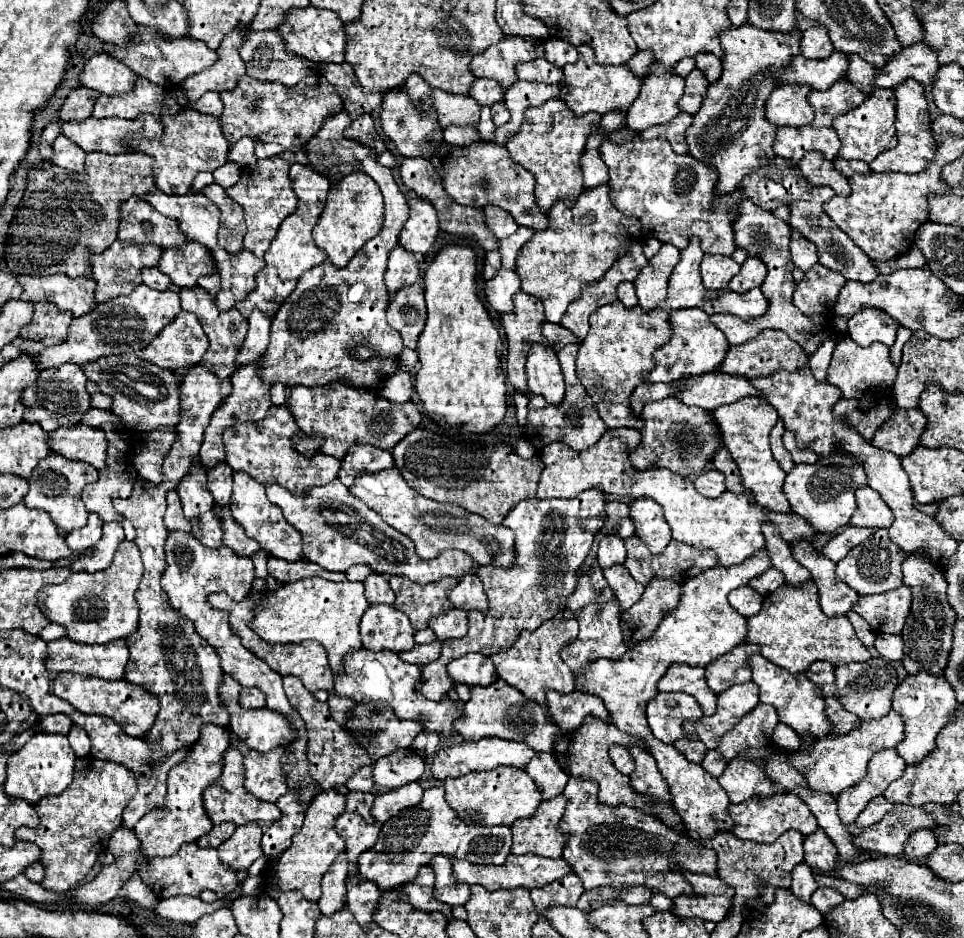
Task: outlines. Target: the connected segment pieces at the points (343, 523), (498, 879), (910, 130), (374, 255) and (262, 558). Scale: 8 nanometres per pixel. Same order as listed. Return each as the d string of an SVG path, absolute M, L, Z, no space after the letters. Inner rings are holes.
M338 478L326 486L312 488L306 498L296 496L278 484L268 486L266 494L272 504L282 508L284 518L302 534L304 556L330 572L346 572L352 564L364 564L376 574L404 576L416 584L430 584L446 576L462 580L470 574L470 568L476 566L466 552L442 552L442 556L422 560L408 536L388 526L380 514L354 498Z
M510 854L506 864L502 864L502 866L496 866L496 864L476 866L476 864L470 864L468 860L454 860L452 872L454 872L454 884L468 884L468 886L480 884L488 892L494 892L494 890L500 890L500 888L512 890L512 888L520 888L520 886L528 888L528 890L542 888L544 884L550 884L550 882L566 876L570 872L570 866L562 858L552 860L552 858L542 858L542 856L536 856L536 854L522 854L522 856Z
M904 80L894 88L896 94L896 136L898 136L898 146L892 150L882 152L878 158L874 158L868 166L872 172L906 172L906 174L916 174L928 168L928 164L934 160L936 152L936 142L930 132L930 116L928 116L928 106L924 98L922 84L916 80Z
M346 112L336 114L334 118L328 118L324 128L318 132L318 136L310 138L306 144L306 154L308 160L312 162L312 166L320 168L320 172L330 180L336 182L340 178L344 178L350 172L362 170L366 172L382 190L384 196L384 206L386 206L386 220L382 230L378 232L378 236L374 236L372 240L368 240L364 244L364 248L350 260L348 266L338 268L334 266L330 260L322 262L316 268L310 268L308 272L304 272L298 280L296 290L284 300L284 304L280 306L274 322L272 322L272 334L270 334L270 346L264 352L262 360L258 362L260 366L260 378L266 384L286 384L288 388L292 386L324 386L324 384L332 384L338 380L348 380L350 384L358 384L362 388L370 388L378 384L378 370L382 368L384 356L398 356L404 348L402 338L398 336L398 332L394 332L394 328L390 328L390 324L386 322L386 308L388 308L388 290L384 284L384 272L386 272L386 264L388 264L388 256L390 252L398 246L398 236L400 230L404 226L404 222L408 220L408 202L404 198L404 194L398 190L390 168L384 168L376 162L376 152L372 152L370 148L356 144L354 140L344 138L344 130L350 126L350 116ZM356 160L362 162L362 166L356 166ZM356 344L370 344L376 350L376 358L370 362L360 362L354 356L348 354L348 348L354 348Z
M264 548L258 550L258 552L254 552L252 562L254 562L254 568L256 568L256 576L260 576L260 578L266 578L268 576L268 572L266 572L268 558L270 558L270 552L266 552Z

